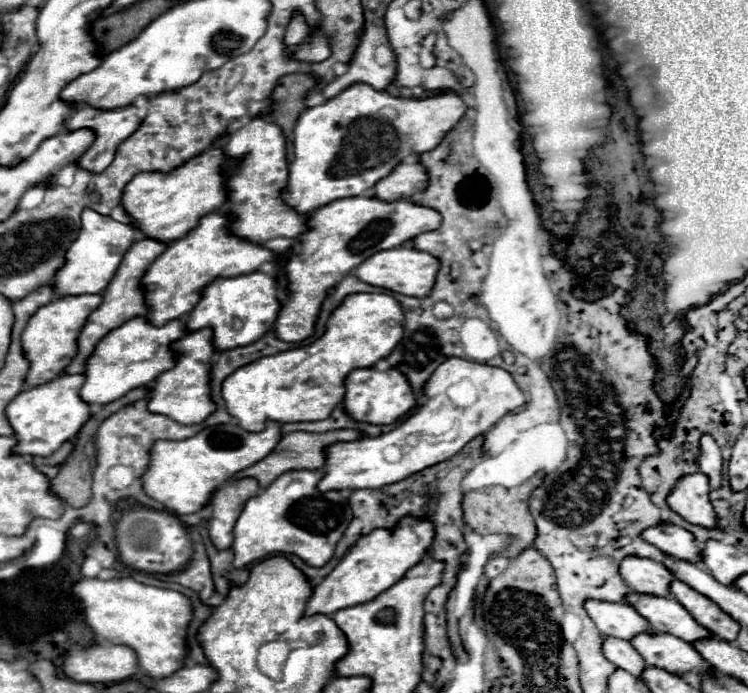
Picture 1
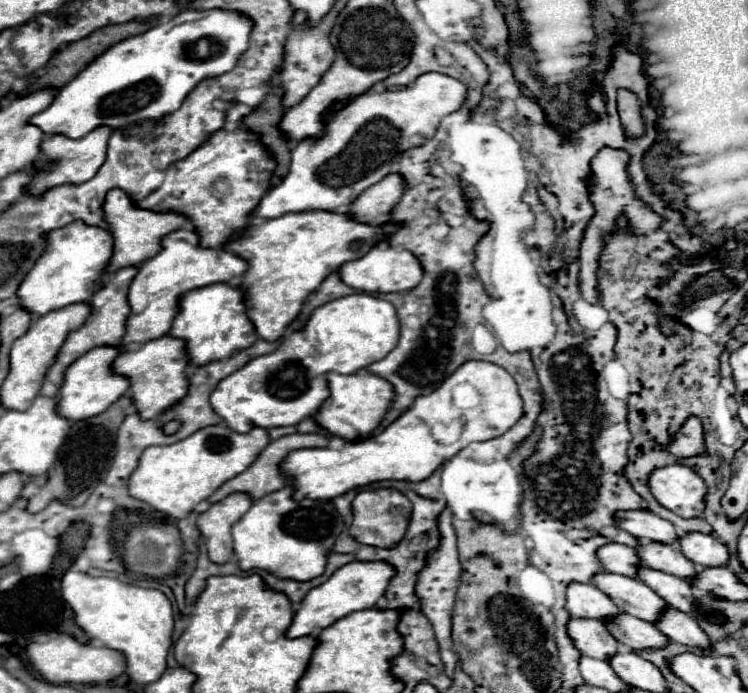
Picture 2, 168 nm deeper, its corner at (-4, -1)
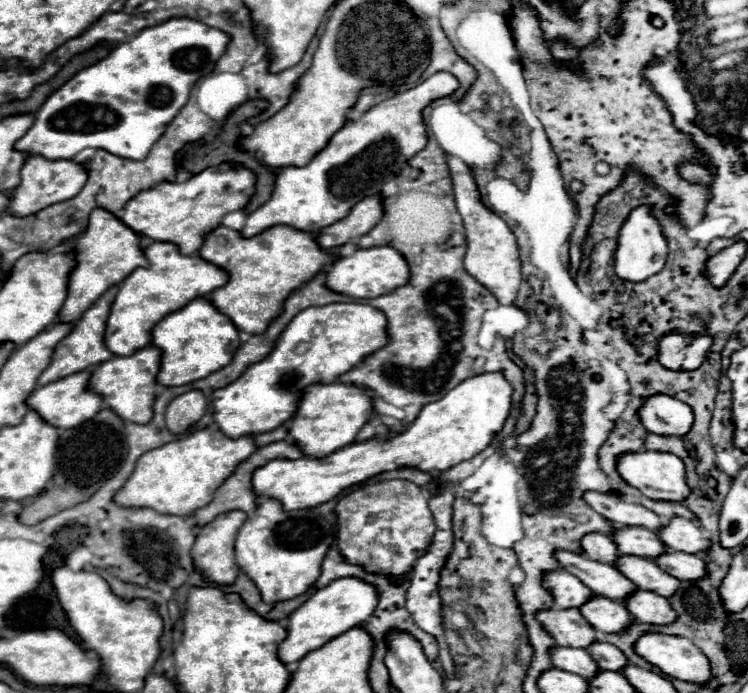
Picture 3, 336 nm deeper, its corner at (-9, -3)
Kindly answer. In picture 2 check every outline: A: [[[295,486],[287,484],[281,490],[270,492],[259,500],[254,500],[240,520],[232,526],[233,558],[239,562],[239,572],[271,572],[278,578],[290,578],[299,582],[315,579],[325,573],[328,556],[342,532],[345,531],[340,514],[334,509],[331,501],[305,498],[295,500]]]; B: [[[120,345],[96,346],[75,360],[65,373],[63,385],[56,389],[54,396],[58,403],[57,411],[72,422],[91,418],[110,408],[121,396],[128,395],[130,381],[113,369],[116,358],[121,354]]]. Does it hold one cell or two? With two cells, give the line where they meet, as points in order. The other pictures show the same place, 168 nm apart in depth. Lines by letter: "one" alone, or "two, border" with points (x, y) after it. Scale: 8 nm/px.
A: one
B: one

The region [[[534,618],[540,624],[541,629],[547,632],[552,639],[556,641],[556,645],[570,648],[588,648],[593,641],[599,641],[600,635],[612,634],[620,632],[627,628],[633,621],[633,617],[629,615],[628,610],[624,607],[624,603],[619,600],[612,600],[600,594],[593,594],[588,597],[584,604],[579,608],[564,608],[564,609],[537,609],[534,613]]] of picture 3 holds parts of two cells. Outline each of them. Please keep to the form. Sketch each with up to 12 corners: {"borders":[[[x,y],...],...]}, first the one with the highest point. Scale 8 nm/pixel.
{"borders":[[[600,594],[579,606],[600,635],[633,621],[622,601]],[[579,608],[537,609],[559,646],[586,650],[601,639]]]}

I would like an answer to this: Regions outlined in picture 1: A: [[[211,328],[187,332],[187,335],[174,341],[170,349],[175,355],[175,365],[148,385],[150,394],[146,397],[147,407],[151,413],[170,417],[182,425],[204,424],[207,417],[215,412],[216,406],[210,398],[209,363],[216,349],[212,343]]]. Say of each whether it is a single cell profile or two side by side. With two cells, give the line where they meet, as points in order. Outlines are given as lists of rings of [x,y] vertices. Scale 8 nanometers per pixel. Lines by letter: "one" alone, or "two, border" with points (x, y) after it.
A: one

